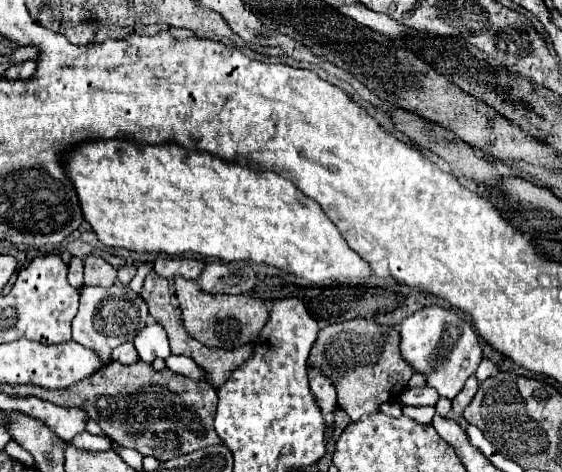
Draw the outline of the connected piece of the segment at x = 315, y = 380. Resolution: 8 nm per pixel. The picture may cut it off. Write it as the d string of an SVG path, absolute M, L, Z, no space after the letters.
M309 368L309 386L311 386L311 392L315 394L323 414L325 414L325 420L333 422L333 410L337 406L337 396L335 396L335 386L317 370Z

